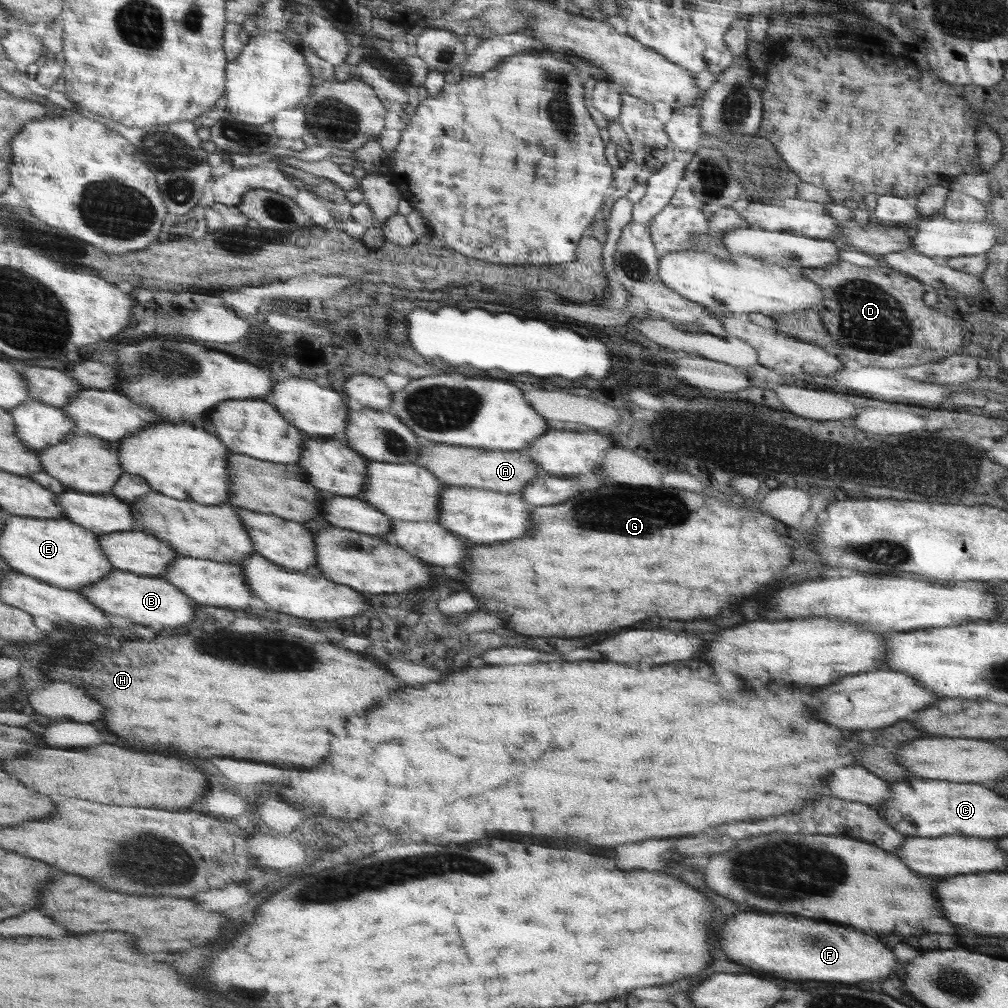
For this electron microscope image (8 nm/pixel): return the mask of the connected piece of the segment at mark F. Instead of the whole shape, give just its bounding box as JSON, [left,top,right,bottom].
[718,914,907,982]

